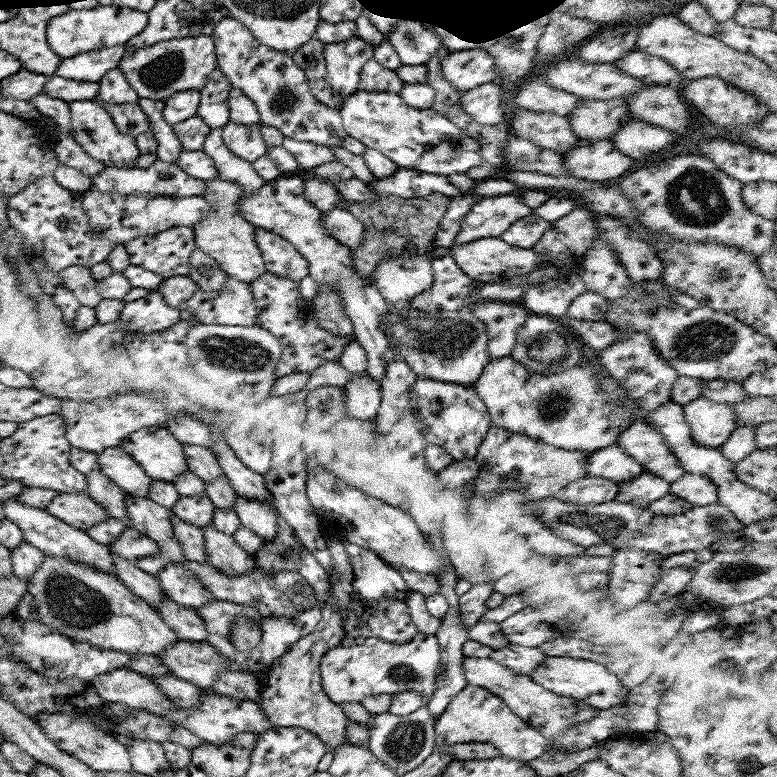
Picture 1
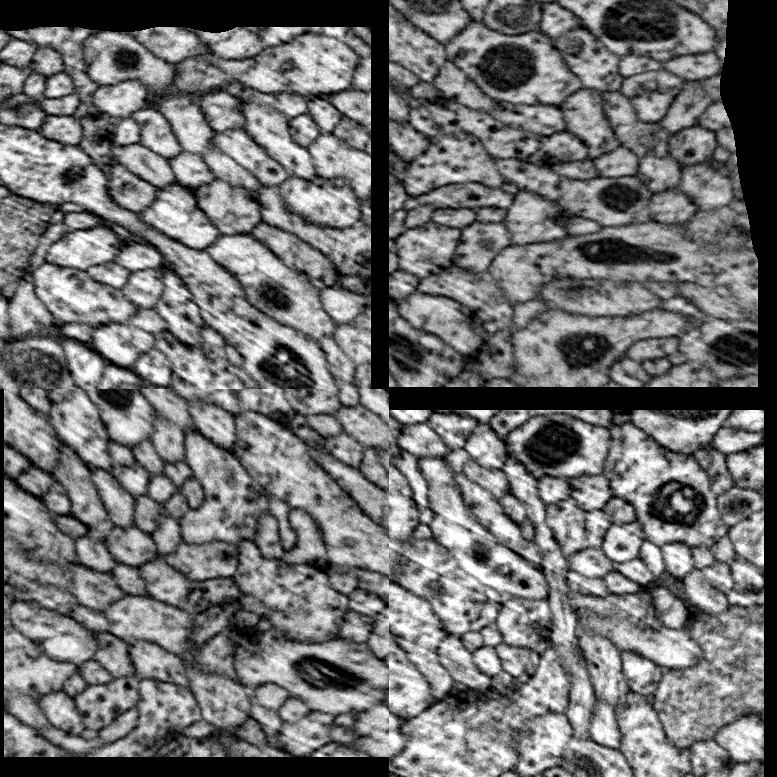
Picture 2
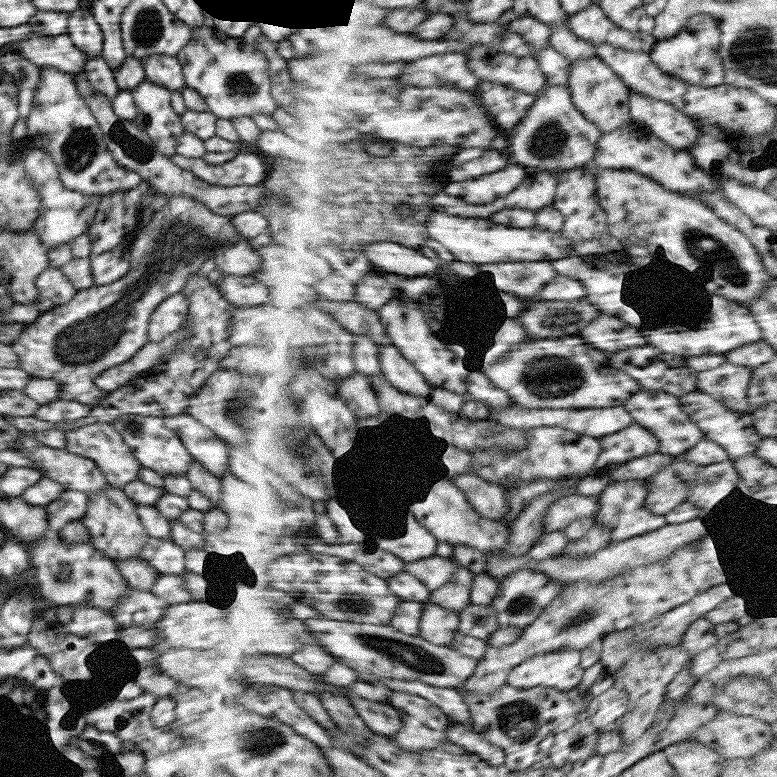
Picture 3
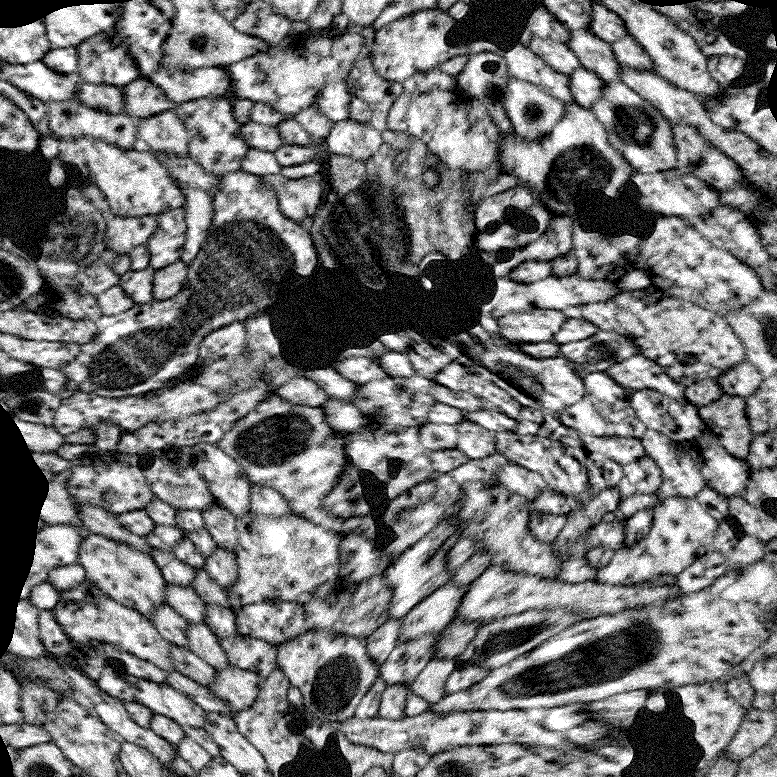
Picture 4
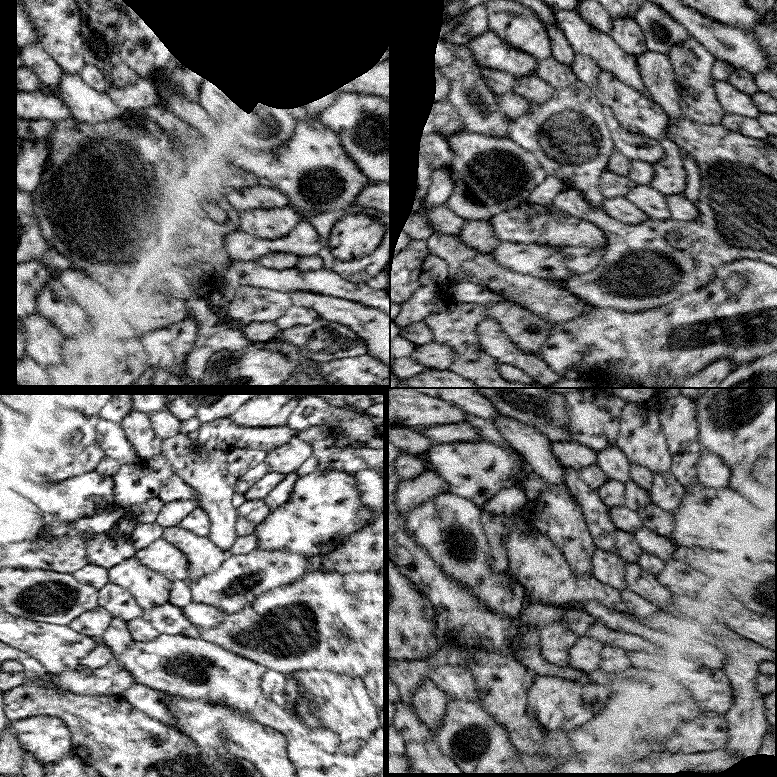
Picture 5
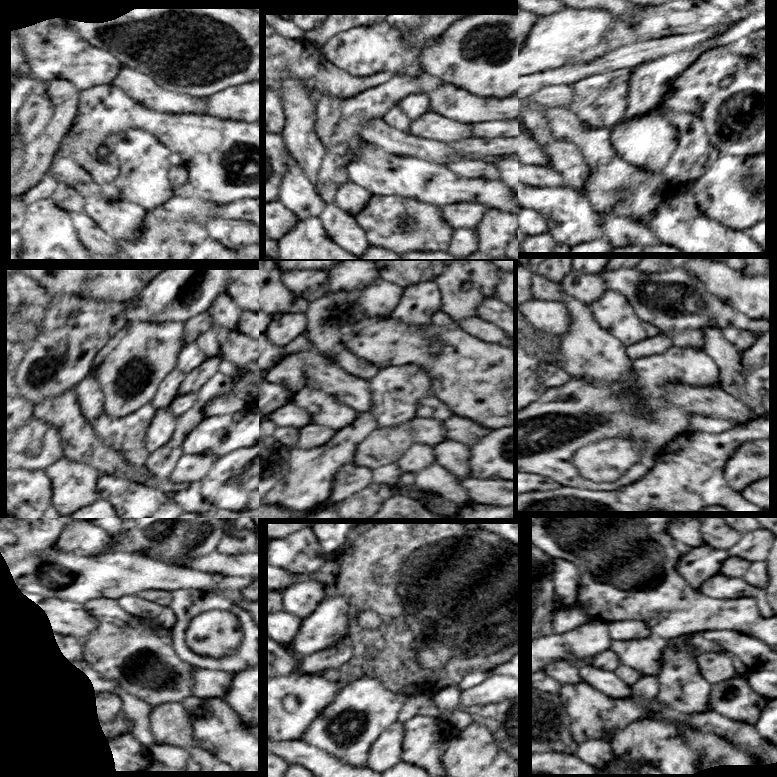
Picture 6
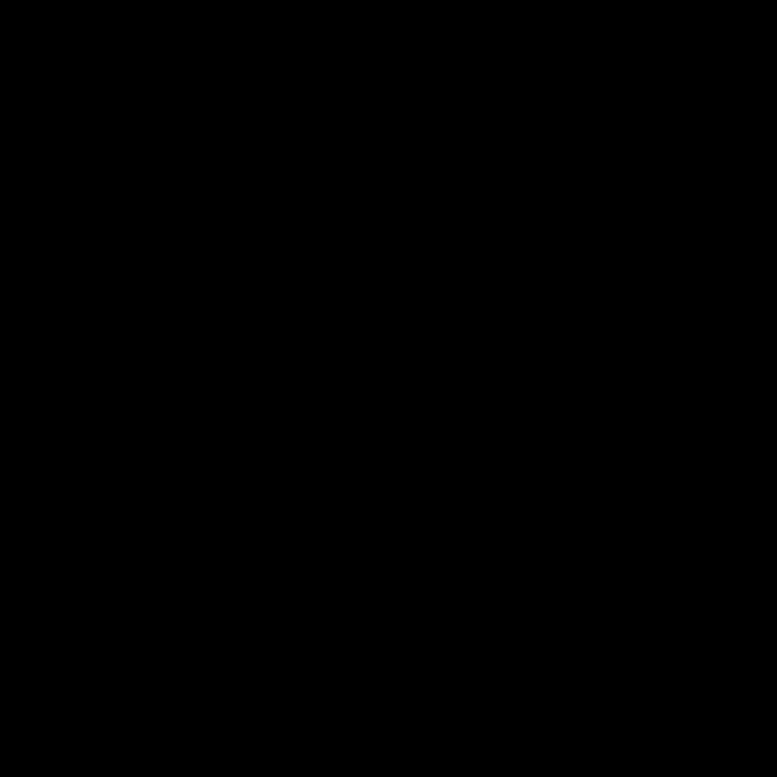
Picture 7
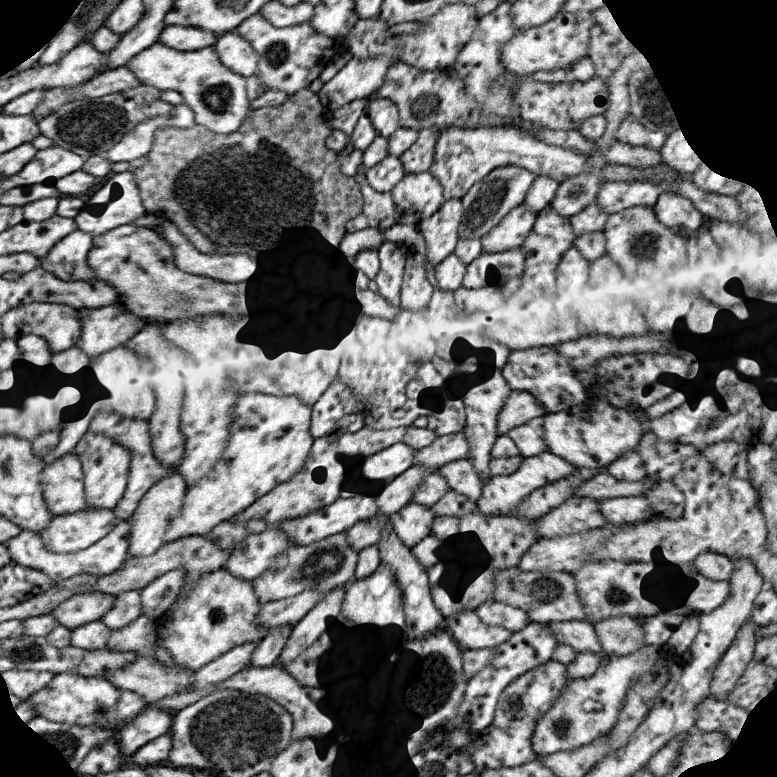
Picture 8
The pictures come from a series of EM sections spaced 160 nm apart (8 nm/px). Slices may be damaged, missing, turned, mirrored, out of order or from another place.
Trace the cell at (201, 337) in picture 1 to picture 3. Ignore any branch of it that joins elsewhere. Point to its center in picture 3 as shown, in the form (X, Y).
(257, 324)

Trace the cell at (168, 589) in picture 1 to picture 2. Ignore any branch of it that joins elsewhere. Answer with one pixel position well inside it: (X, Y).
(129, 546)

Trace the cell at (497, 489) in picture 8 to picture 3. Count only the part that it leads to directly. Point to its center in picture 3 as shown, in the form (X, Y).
(455, 596)

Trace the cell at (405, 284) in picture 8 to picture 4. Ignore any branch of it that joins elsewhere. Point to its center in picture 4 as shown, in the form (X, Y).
(478, 441)

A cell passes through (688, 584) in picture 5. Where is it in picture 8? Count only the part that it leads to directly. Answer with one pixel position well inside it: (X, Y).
(498, 543)

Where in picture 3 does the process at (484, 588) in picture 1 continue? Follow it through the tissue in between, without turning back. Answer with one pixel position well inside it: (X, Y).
(439, 624)

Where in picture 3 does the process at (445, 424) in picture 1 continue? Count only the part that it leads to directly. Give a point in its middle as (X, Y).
(406, 327)

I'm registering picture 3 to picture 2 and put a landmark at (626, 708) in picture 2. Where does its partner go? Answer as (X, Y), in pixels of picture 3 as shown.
(235, 257)

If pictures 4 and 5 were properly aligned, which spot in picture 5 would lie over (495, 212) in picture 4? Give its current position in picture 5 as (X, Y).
(243, 202)

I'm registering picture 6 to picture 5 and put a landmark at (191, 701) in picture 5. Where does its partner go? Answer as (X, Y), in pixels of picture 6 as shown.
(245, 125)

